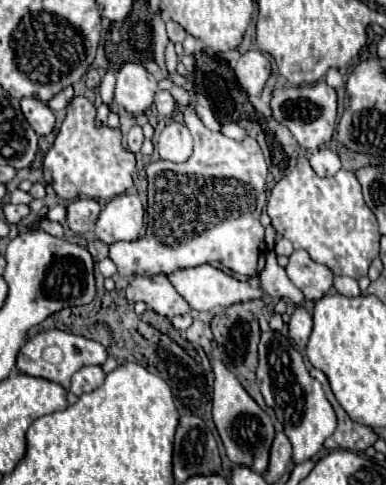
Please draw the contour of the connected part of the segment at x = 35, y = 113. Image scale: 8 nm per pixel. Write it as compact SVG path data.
M24 98L20 102L20 106L22 106L22 112L24 112L28 124L34 128L34 132L38 136L48 136L54 130L56 116L44 102L40 102L36 98Z

